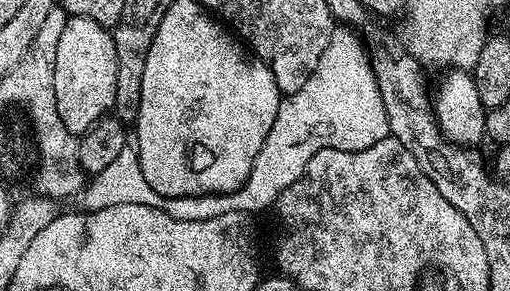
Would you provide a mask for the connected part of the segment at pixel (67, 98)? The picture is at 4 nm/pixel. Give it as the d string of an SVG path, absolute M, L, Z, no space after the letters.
M69 16L63 26L63 34L59 37L59 46L55 50L55 110L59 110L59 118L63 118L63 126L67 126L70 134L80 137L96 120L112 109L115 102L115 42L113 33L108 28L99 26L99 22L91 22L91 18Z

